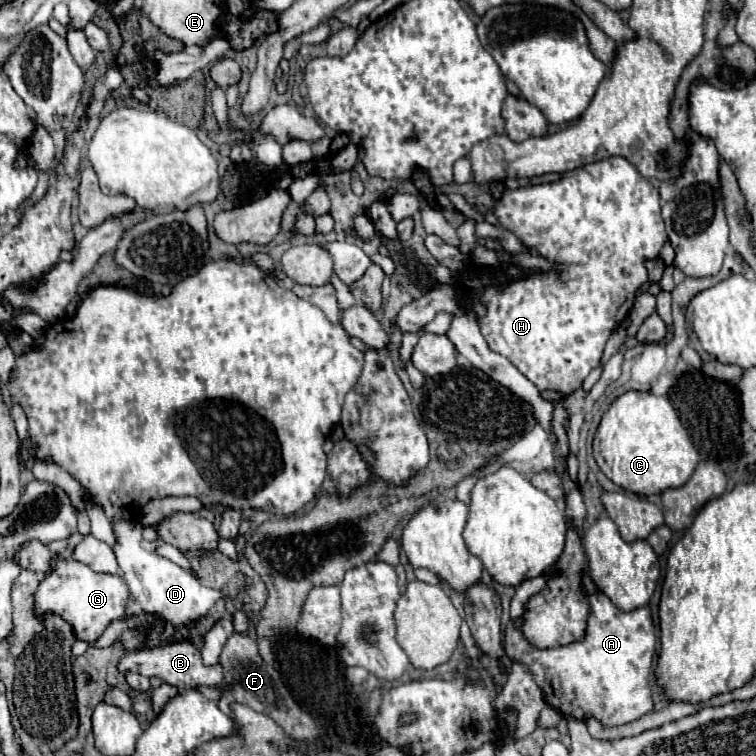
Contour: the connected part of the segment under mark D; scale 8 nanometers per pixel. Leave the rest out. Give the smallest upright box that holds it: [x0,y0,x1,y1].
[115,521,221,627]

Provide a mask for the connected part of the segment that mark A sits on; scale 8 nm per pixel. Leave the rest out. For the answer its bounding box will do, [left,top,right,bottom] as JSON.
[505,591,657,725]

